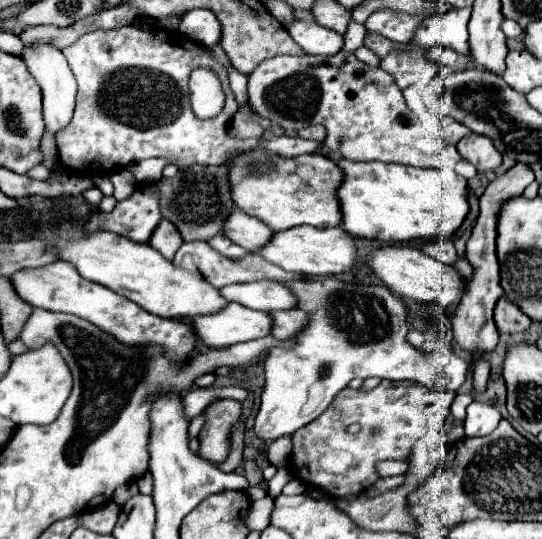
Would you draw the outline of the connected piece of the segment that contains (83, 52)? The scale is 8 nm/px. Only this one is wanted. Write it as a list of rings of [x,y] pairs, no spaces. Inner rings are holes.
[[[131,25],[119,29],[97,29],[83,35],[77,43],[63,49],[63,55],[69,61],[69,67],[77,79],[77,105],[71,123],[59,131],[57,149],[63,163],[73,167],[79,173],[109,173],[117,167],[127,167],[141,159],[163,157],[169,159],[177,167],[189,167],[193,163],[199,165],[221,165],[227,161],[227,155],[237,151],[247,151],[259,143],[259,139],[237,139],[229,133],[231,117],[239,109],[235,95],[229,87],[227,71],[211,57],[211,51],[193,43],[179,31],[153,29],[141,31]],[[197,67],[206,67],[217,73],[219,81],[223,81],[225,107],[213,119],[195,117],[189,105],[189,75]]]

